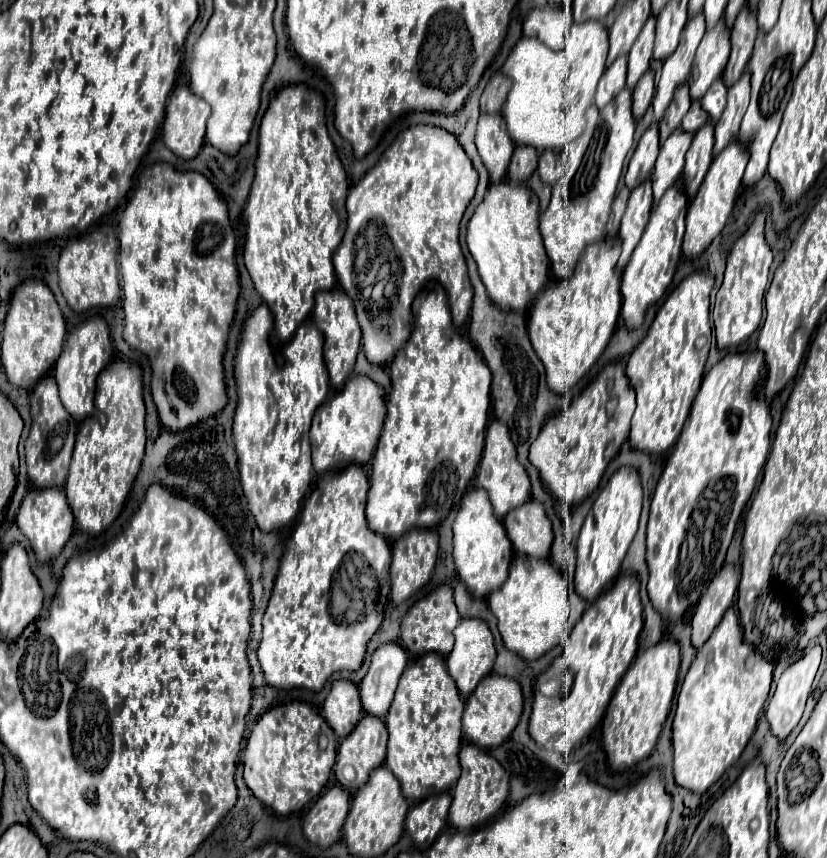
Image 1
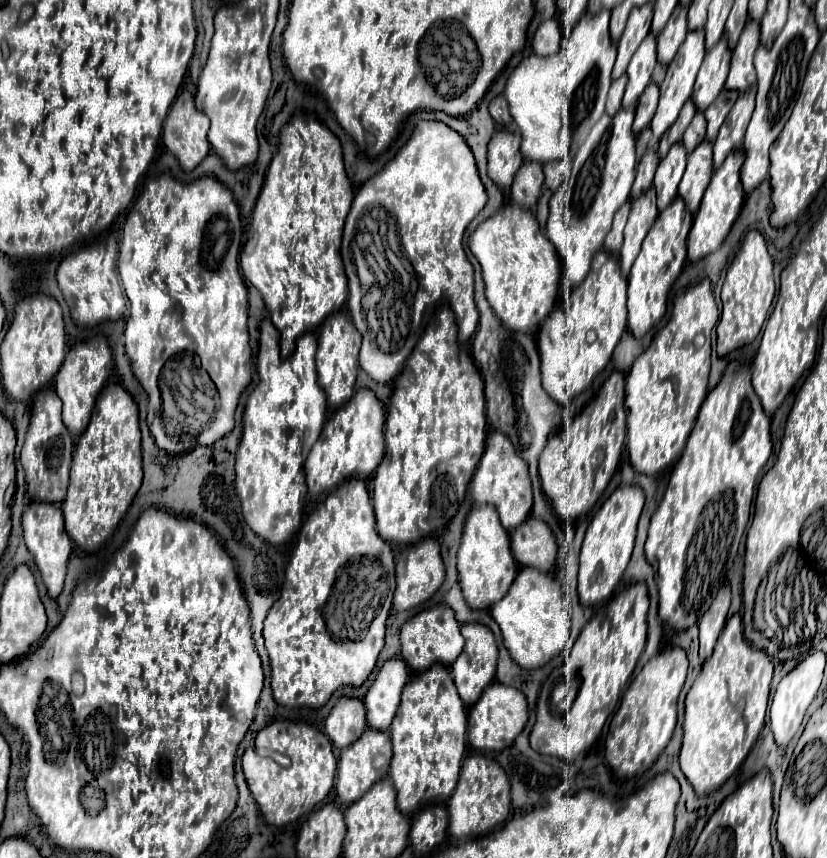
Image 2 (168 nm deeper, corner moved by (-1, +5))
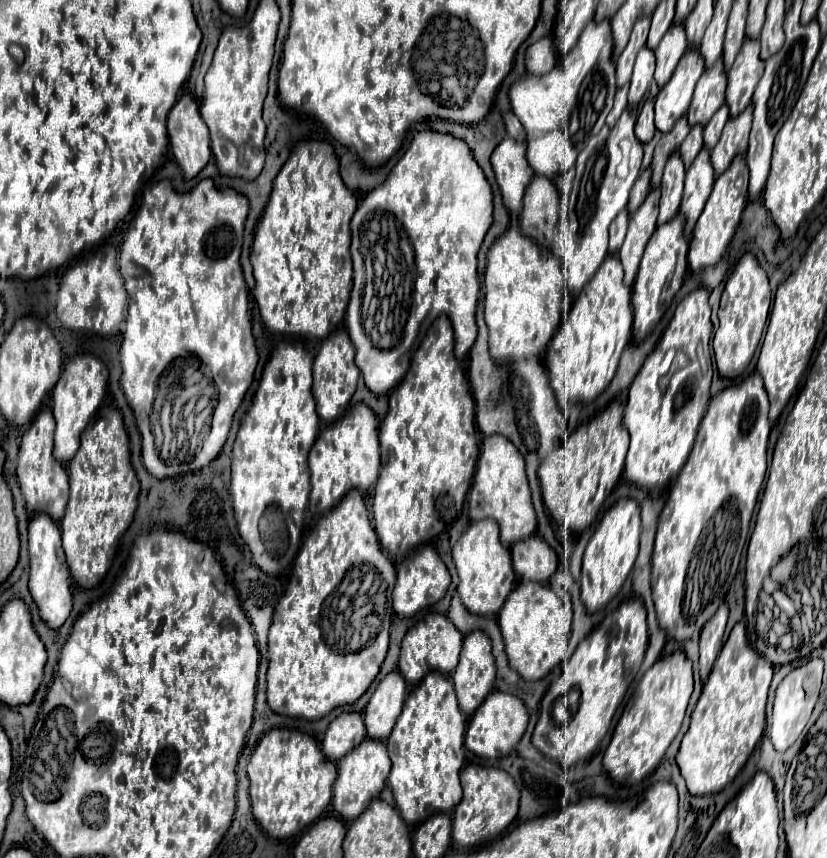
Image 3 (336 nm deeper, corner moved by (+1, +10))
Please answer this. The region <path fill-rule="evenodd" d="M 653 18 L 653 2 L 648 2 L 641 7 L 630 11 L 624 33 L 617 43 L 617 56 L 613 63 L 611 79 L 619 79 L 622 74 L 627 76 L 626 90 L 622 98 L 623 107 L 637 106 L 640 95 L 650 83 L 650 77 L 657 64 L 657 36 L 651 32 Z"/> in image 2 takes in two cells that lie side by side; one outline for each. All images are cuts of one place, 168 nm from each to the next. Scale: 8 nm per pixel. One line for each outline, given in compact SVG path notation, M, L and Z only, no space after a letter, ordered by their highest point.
M653 2L645 3L630 11L624 33L617 43L617 56L611 73L612 80L619 79L622 74L625 74L630 58L642 40L645 39L645 36L651 33L652 18Z
M648 33L630 58L627 76L626 90L622 98L623 107L637 106L640 95L650 83L650 77L657 64L657 36Z

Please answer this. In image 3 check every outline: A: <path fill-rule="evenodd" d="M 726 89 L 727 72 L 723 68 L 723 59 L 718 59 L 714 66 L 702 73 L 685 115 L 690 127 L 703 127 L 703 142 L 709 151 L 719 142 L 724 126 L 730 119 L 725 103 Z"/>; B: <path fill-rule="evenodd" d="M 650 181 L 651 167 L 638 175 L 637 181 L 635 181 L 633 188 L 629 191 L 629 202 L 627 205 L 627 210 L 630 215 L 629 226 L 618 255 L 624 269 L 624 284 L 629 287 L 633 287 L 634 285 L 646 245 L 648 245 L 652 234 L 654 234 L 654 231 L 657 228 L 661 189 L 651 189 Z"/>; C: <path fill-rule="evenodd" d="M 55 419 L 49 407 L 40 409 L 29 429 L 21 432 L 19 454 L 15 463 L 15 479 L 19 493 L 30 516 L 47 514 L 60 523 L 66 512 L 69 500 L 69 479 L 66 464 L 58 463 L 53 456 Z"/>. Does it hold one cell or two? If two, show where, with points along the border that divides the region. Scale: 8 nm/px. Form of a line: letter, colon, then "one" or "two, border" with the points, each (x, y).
A: two, border (725, 103), (713, 115), (702, 126)
B: two, border (651, 189), (641, 203), (630, 216)
C: one

